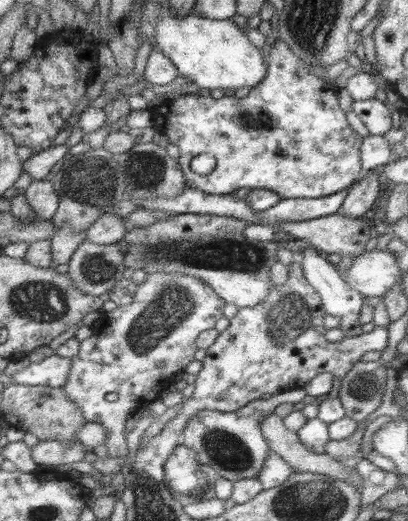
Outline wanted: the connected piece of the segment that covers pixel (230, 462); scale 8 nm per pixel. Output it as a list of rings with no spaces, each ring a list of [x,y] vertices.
[[[297,388],[273,394],[271,397],[255,399],[232,412],[197,411],[189,417],[181,430],[181,445],[191,449],[195,461],[211,467],[216,476],[225,477],[232,483],[241,479],[255,479],[269,455],[268,444],[260,430],[262,417],[273,412],[280,403],[294,404],[301,401],[305,395],[303,388]]]

